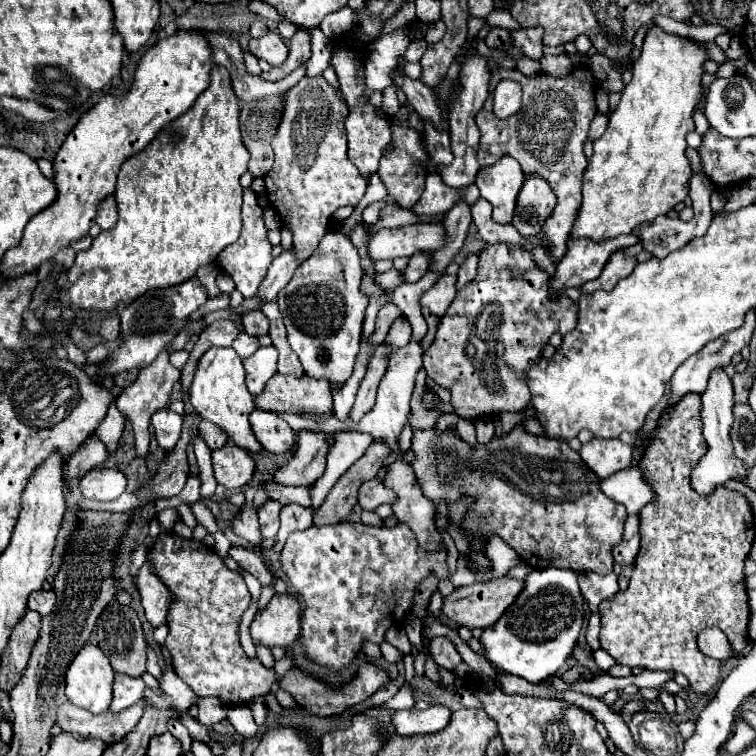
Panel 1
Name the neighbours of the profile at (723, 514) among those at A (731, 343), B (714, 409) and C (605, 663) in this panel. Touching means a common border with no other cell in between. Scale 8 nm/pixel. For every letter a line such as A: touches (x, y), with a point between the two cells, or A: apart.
A: touches (682, 398)
B: touches (701, 456)
C: touches (609, 654)

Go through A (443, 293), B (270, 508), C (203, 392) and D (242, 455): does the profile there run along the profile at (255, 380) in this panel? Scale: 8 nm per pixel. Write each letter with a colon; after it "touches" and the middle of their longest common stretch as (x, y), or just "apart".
A: apart
B: apart
C: touches (245, 379)
D: apart

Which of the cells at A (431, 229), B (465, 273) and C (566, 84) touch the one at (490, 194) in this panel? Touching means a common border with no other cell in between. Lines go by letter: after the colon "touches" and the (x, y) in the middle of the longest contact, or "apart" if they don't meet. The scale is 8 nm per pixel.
A: apart
B: apart
C: touches (511, 158)

